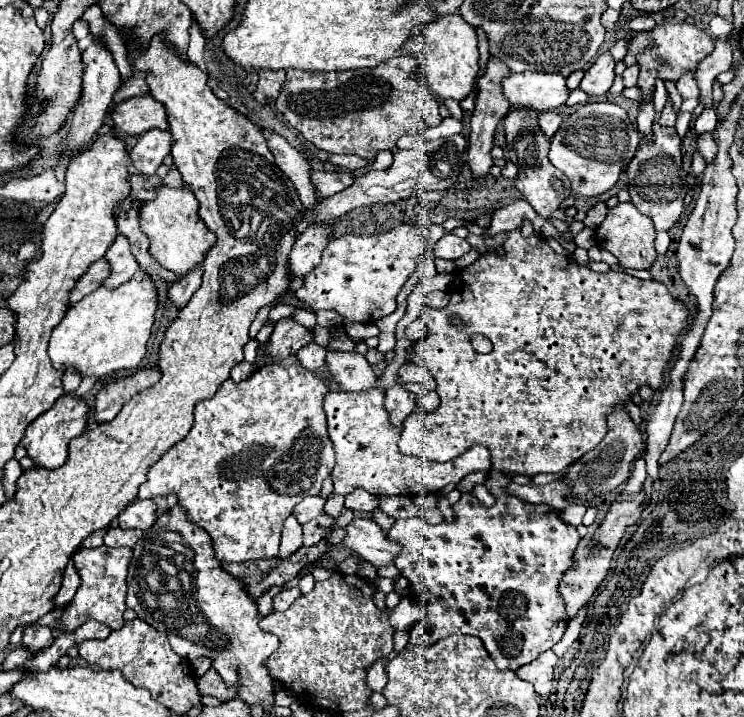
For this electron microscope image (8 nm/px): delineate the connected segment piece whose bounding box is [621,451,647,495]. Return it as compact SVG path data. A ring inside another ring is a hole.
M643 451L643 453L641 453L641 457L637 459L635 469L633 469L633 473L631 473L629 481L625 483L625 487L623 487L621 495L625 495L625 493L627 493L627 495L639 493L639 489L641 489L641 485L643 485L645 477L647 477L647 469L645 469L645 451Z

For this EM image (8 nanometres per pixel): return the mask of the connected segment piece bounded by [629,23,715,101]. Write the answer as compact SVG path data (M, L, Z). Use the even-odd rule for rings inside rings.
M677 23L677 25L659 25L657 29L653 29L651 33L633 33L633 41L629 45L629 53L637 53L639 57L639 65L641 65L641 75L639 75L639 83L637 87L641 89L641 101L649 101L653 97L655 91L655 81L673 81L677 83L679 77L683 73L695 73L699 63L713 53L715 43L711 39L711 35L707 35L705 31L701 31L695 25L689 23ZM647 45L653 45L651 49L645 49ZM657 57L667 59L665 65L657 63Z

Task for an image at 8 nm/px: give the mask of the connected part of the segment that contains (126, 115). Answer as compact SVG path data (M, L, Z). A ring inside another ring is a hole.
M149 95L123 101L123 105L113 109L111 117L113 129L127 135L141 135L151 129L169 129L165 105Z

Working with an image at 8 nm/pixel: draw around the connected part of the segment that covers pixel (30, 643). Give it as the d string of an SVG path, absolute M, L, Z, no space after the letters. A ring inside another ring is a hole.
M29 625L29 627L25 627L21 647L29 649L31 653L37 653L37 651L41 651L41 649L47 649L53 641L55 641L55 637L53 637L53 631L51 631L49 627Z

